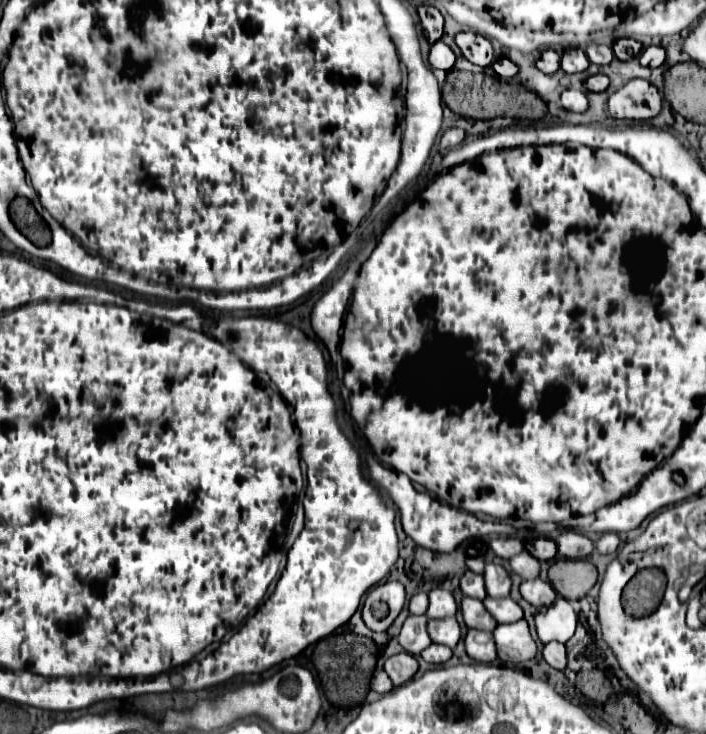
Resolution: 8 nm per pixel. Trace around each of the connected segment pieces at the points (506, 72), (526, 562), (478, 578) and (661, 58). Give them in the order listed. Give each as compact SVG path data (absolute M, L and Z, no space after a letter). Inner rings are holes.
M497 58L491 68L501 76L501 78L513 78L517 74L517 66L509 58Z
M527 550L515 554L515 556L509 560L509 564L511 564L511 568L513 568L523 580L527 580L527 578L537 578L537 576L539 576L539 560L533 558Z
M467 570L463 574L463 578L461 578L461 590L463 590L465 596L473 596L473 598L479 598L479 600L483 600L487 596L483 576L481 574L475 574L471 570Z
M649 46L641 52L639 62L641 66L647 66L647 68L659 68L665 62L665 50L659 46Z

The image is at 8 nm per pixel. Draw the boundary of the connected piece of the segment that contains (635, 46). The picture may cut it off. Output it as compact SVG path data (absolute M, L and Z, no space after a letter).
M618 39L612 49L616 58L626 61L631 58L628 49L631 49L634 53L638 53L641 49L641 43L633 39Z

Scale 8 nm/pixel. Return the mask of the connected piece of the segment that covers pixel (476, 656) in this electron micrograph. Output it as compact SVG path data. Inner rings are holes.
M469 630L465 636L465 648L469 658L475 662L493 662L497 660L495 652L495 640L491 632L485 630Z

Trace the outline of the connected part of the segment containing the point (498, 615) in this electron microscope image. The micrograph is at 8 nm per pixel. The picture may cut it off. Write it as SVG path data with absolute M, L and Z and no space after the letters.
M487 596L483 600L483 606L497 620L497 624L509 624L509 622L517 622L517 620L523 618L521 606L515 600L511 600L509 596L507 598L491 598L491 596Z

